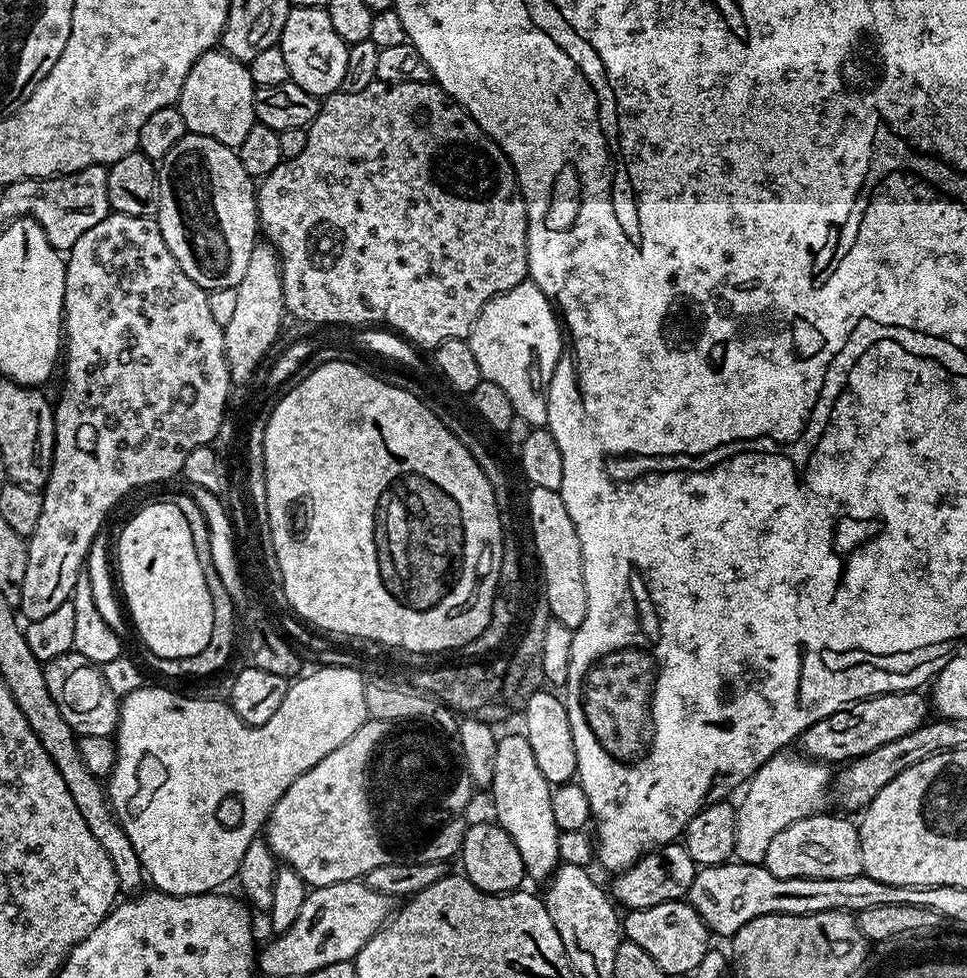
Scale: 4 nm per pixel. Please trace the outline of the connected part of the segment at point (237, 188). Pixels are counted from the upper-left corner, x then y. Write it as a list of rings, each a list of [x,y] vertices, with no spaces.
[[[189,134],[160,162],[158,168],[159,210],[156,221],[170,254],[182,266],[182,270],[197,286],[205,290],[213,288],[234,288],[242,282],[250,254],[258,242],[258,217],[256,214],[257,185],[250,174],[243,169],[235,149],[226,147],[214,138]]]

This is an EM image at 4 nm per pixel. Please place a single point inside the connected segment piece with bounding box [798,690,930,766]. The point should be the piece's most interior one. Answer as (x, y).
(866, 724)

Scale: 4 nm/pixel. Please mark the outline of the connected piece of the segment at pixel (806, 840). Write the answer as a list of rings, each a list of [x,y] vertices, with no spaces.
[[[813,814],[802,818],[798,822],[794,822],[790,826],[786,826],[778,834],[774,834],[774,842],[770,842],[770,850],[766,850],[766,858],[764,859],[764,867],[770,870],[770,874],[778,874],[778,878],[850,878],[863,873],[862,866],[862,846],[860,845],[860,830],[855,823],[851,824],[843,815],[840,816],[824,816],[825,814]]]

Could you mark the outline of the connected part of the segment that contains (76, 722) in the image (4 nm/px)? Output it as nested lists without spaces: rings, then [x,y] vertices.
[[[70,651],[47,661],[44,673],[50,698],[54,698],[62,718],[66,718],[77,737],[112,736],[115,733],[116,724],[120,720],[120,700],[110,690],[101,665],[90,662],[90,658],[82,658],[82,654]]]

